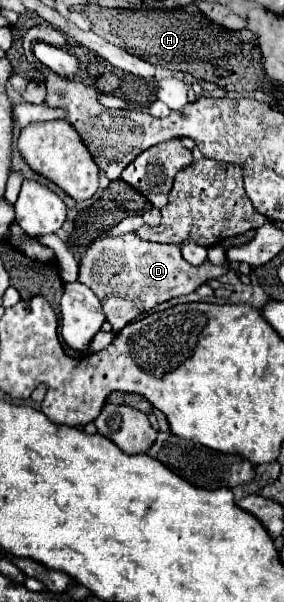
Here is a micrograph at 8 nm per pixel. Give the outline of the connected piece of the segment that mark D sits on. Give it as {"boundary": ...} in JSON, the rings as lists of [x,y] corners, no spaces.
{"boundary":[[[125,233],[119,237],[105,237],[91,243],[79,261],[79,283],[93,289],[101,299],[107,321],[113,325],[113,331],[121,331],[135,317],[151,311],[155,305],[169,301],[171,297],[193,293],[197,287],[209,279],[217,279],[229,271],[229,265],[213,265],[211,261],[201,263],[201,267],[189,265],[177,245],[151,243],[135,233]]]}

